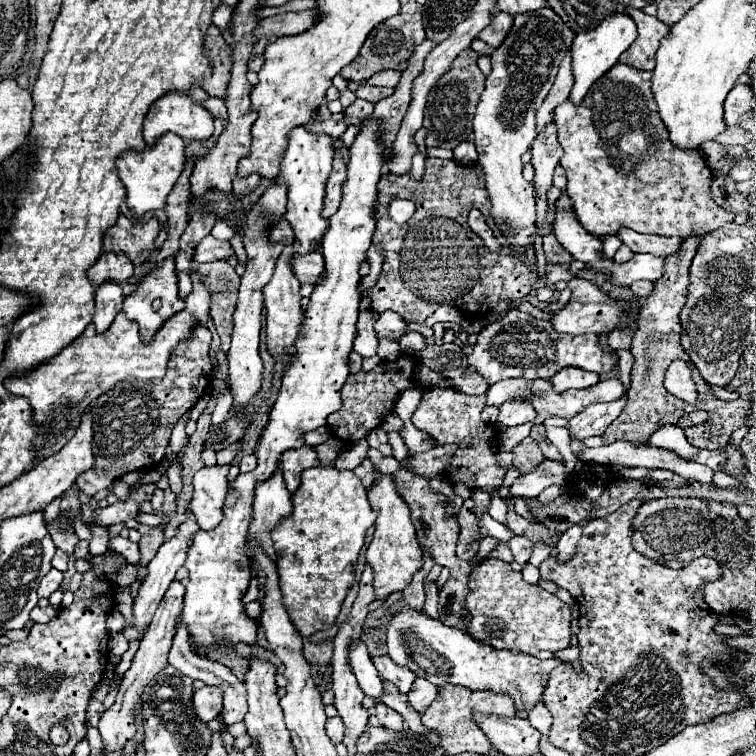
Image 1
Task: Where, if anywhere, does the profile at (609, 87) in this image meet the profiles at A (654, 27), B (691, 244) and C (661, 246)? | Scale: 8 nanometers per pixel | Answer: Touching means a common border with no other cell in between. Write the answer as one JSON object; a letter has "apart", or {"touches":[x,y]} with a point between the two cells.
{"A":{"touches":[633,67]},"B":{"touches":[692,235]},"C":{"touches":[648,233]}}

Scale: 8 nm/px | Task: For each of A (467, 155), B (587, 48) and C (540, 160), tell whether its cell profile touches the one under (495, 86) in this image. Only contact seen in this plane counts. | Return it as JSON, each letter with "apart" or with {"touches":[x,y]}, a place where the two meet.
{"A":{"touches":[476,151]},"B":{"touches":[571,43]},"C":{"touches":[532,140]}}

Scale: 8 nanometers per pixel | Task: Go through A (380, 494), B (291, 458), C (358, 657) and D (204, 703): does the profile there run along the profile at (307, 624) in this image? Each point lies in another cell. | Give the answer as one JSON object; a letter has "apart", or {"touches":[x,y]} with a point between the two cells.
{"A":{"touches":[371,507]},"B":{"touches":[301,475]},"C":"apart","D":"apart"}

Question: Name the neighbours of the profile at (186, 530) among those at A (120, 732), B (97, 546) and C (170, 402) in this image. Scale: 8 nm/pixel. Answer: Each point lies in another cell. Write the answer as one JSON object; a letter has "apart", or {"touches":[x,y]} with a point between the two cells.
{"A":{"touches":[156,608]},"B":"apart","C":"apart"}

